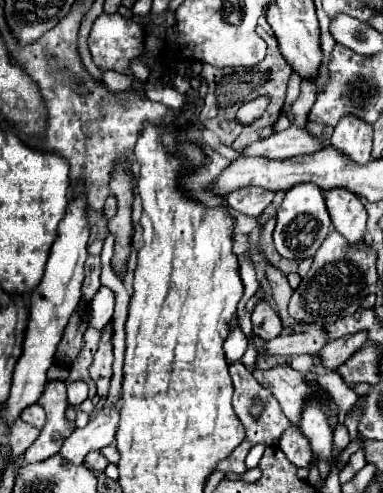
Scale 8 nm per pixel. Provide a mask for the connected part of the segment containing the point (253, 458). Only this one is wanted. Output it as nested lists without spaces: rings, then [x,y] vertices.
[[[258,444],[252,447],[245,459],[247,470],[258,466],[266,447],[268,446],[264,444]]]

